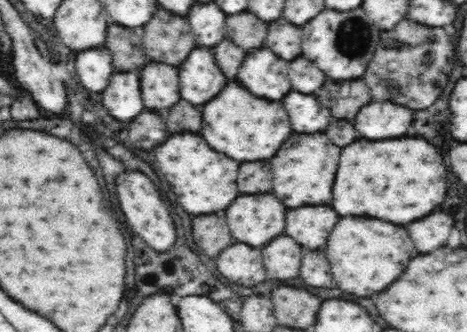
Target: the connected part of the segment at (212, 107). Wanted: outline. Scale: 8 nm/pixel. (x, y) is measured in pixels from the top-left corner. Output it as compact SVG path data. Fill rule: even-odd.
M234 81L222 89L222 95L216 95L216 99L206 103L202 113L204 117L200 133L204 135L208 145L236 161L270 159L276 155L280 145L292 135L290 119L282 103L254 99L254 95L242 91L242 87L238 87L238 83Z

